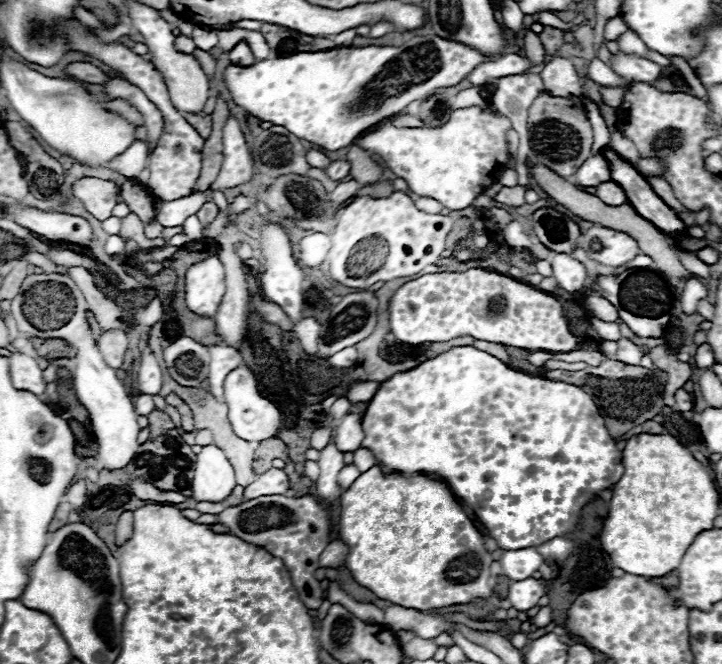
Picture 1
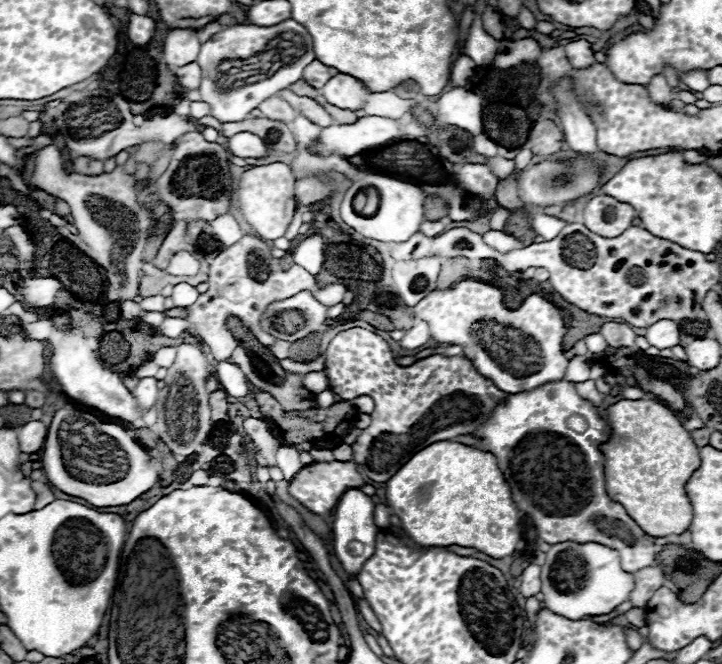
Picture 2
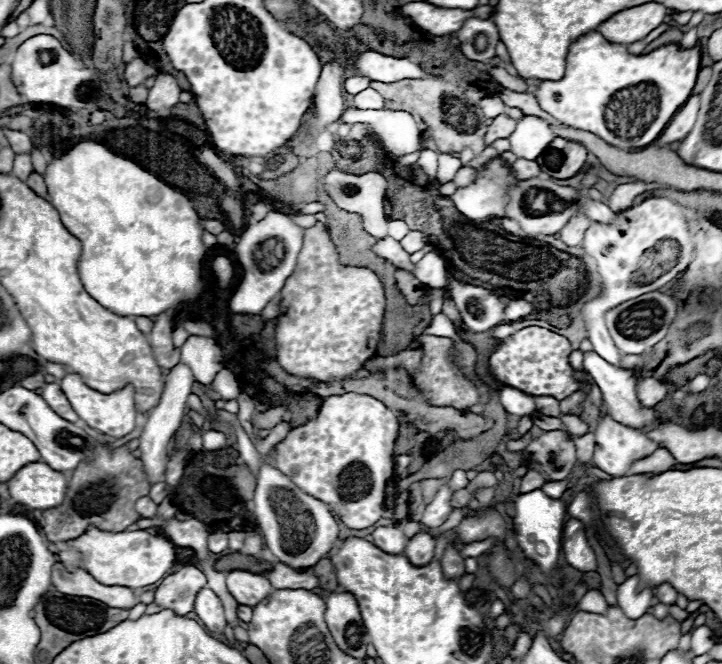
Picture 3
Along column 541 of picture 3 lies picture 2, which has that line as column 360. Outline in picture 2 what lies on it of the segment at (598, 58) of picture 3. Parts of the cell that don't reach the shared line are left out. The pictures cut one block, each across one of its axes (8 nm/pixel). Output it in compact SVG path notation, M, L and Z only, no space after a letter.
M338 72L326 82L324 88L320 88L320 94L338 108L358 110L358 108L364 108L370 90L362 82L358 82L354 76Z

